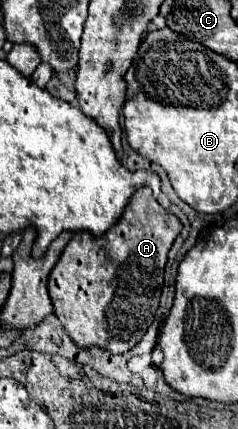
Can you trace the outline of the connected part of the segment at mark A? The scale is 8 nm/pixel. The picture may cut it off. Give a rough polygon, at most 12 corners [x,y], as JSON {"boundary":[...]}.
{"boundary":[[142,186],[48,278],[78,346],[124,354],[154,320],[182,222]]}

